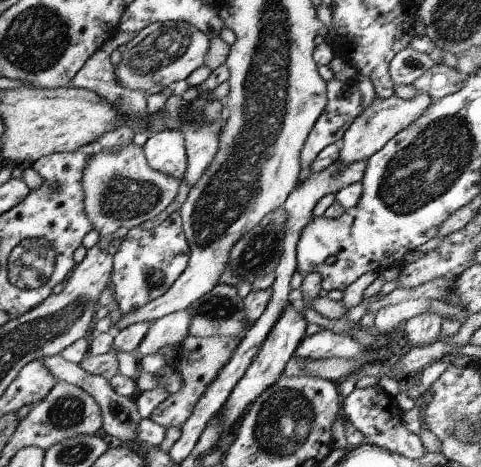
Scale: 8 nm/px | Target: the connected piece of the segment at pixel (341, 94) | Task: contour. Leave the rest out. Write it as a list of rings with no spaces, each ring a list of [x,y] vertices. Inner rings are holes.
[[[330,79],[325,82],[325,105],[320,116],[314,121],[311,131],[308,133],[299,154],[300,174],[299,180],[303,179],[309,172],[309,164],[314,157],[325,146],[339,143],[343,132],[350,126],[350,123],[360,114],[361,96],[353,84],[340,82],[336,79]]]

